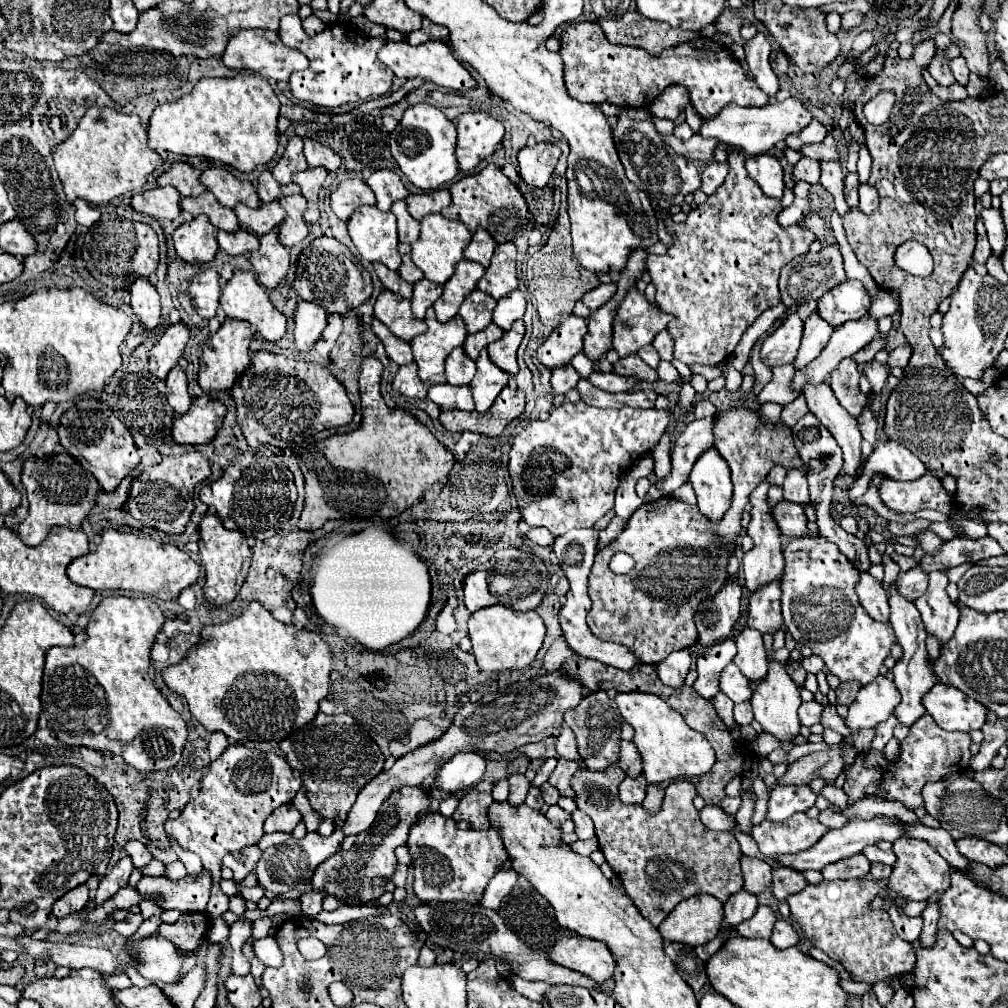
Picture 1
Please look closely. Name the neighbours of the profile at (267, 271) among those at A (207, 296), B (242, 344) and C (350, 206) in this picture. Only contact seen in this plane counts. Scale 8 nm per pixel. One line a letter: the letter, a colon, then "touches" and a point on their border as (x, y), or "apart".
A: apart
B: apart
C: apart

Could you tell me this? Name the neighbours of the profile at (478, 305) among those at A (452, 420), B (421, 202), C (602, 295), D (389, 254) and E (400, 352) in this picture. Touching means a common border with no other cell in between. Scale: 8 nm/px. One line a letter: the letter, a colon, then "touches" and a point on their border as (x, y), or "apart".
A: apart
B: apart
C: apart
D: apart
E: apart

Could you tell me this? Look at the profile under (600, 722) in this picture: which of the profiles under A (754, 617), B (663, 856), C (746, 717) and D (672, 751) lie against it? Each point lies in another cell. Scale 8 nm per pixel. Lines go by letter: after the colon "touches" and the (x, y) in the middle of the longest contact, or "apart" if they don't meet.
A: apart
B: touches (598, 770)
C: apart
D: touches (618, 710)

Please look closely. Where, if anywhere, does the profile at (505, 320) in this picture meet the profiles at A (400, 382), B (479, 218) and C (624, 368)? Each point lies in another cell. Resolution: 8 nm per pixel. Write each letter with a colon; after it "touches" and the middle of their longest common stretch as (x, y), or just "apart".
A: apart
B: apart
C: apart

